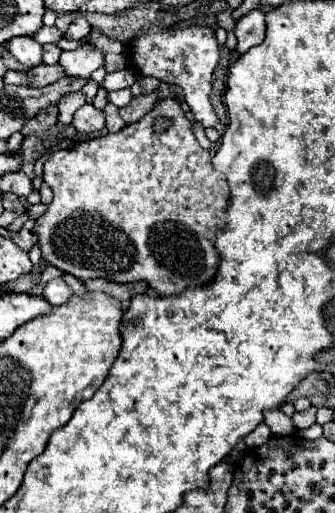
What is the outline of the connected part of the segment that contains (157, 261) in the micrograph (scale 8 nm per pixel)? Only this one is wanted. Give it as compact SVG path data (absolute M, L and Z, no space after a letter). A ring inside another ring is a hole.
M176 99L158 101L140 121L118 133L86 139L72 149L52 153L44 163L44 181L50 185L54 199L46 213L36 219L36 233L42 255L50 265L82 281L104 277L116 283L132 283L142 279L160 295L180 293L188 285L206 285L214 279L218 265L214 241L228 207L228 183L212 167L212 155L198 145L192 123L184 117ZM158 117L172 119L168 131L156 133L152 129Z

